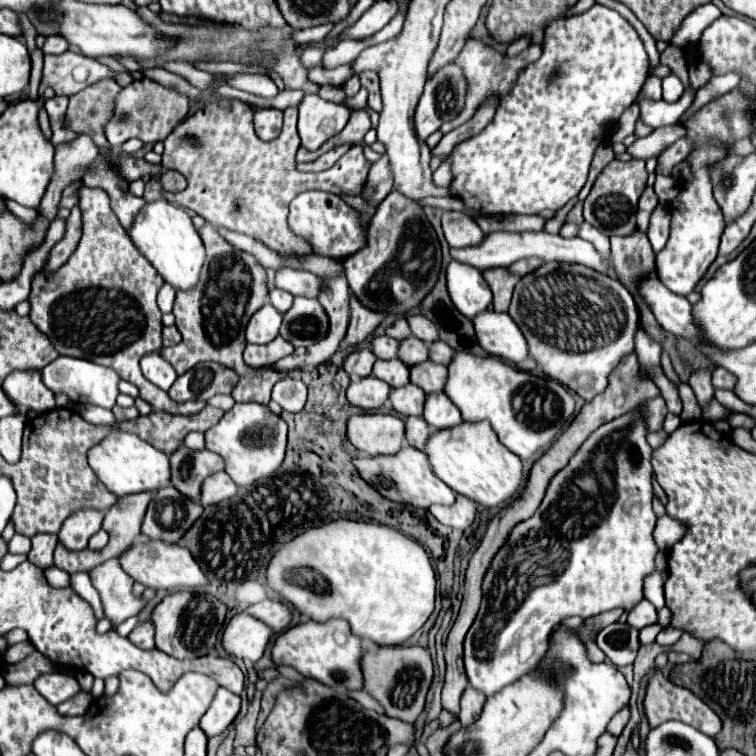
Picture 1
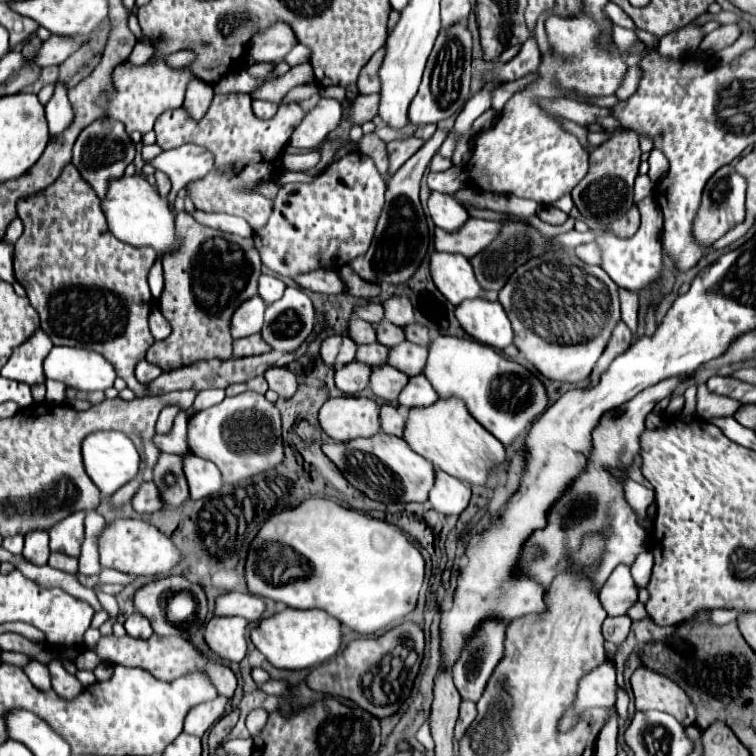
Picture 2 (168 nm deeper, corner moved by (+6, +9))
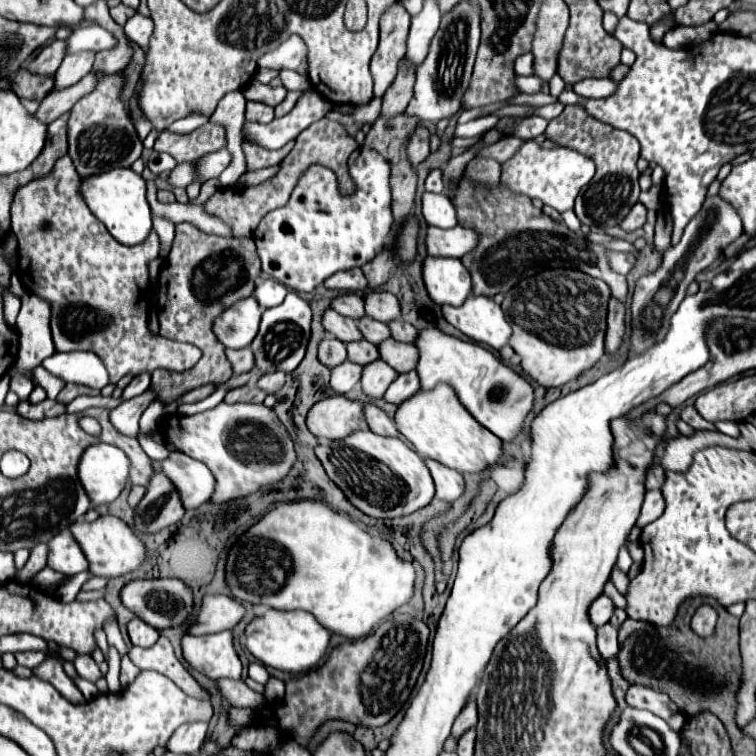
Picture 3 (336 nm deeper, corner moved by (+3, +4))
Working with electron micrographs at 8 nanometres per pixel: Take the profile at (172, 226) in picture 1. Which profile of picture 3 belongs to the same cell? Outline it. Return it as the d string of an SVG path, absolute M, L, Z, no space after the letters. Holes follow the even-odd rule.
M118 167L112 171L104 171L104 175L92 175L92 179L82 179L80 195L92 215L106 225L116 241L124 245L138 245L148 237L152 229L152 215L146 201L146 181L132 169Z

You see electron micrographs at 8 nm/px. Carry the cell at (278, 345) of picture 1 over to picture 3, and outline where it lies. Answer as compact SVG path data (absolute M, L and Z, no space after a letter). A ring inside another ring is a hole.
M250 347L244 349L226 349L226 357L232 363L232 369L236 375L248 373L254 367L254 355L250 351Z

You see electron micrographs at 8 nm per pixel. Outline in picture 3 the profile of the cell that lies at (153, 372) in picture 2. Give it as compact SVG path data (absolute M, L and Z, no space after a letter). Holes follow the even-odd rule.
M140 373L140 375L136 375L136 377L124 387L122 399L132 399L132 397L144 393L144 391L148 389L148 385L150 385L150 373Z

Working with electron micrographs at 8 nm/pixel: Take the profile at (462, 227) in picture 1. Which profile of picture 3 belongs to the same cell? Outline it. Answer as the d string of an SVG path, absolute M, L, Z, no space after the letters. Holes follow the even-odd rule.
M424 193L422 195L422 215L428 225L450 229L456 225L456 211L448 195L444 193Z

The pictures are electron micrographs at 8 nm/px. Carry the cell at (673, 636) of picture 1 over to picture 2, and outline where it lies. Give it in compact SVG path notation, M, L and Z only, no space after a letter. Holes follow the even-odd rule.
M711 610L709 612L709 622L713 622L715 626L721 626L721 624L729 624L737 618L737 612L735 610Z

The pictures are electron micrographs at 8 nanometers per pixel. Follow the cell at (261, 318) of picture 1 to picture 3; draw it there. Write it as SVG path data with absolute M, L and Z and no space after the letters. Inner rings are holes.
M254 297L242 299L232 307L224 309L212 323L212 331L224 347L242 349L252 343L260 325L262 309Z

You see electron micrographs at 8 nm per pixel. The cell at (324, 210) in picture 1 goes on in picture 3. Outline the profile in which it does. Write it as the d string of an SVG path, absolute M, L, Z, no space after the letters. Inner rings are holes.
M362 145L358 147L350 159L350 175L356 183L356 193L352 197L342 197L338 193L338 183L336 175L322 165L312 165L304 175L300 175L290 201L280 207L270 211L258 225L254 233L254 243L258 247L258 257L262 261L262 271L286 285L292 291L314 291L318 285L322 285L330 275L354 267L362 267L364 263L372 261L388 243L390 237L390 227L394 223L392 211L390 211L390 165L388 161L378 153L372 151L370 147Z

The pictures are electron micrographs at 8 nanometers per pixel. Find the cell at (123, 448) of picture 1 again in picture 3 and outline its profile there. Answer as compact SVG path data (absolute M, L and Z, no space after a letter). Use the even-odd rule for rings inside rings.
M106 443L90 445L78 463L78 479L92 505L112 503L128 481L128 457Z

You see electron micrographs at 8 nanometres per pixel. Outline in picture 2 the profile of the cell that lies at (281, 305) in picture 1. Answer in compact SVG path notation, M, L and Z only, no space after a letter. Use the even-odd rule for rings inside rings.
M261 276L259 278L259 296L267 304L279 300L283 290L285 290L285 282L281 278L277 278L277 276Z

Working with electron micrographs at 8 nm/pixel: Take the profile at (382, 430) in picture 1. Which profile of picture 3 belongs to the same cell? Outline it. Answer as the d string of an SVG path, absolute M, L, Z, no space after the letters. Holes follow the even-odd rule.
M334 395L314 403L306 417L306 427L316 437L344 439L354 431L368 429L362 403L350 401L344 395Z

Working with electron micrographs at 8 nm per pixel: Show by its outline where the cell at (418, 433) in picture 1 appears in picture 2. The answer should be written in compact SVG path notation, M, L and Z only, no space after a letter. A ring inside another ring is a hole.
M391 404L381 406L381 428L385 434L393 434L393 436L403 436L405 430L405 420L407 414L403 416L403 412Z

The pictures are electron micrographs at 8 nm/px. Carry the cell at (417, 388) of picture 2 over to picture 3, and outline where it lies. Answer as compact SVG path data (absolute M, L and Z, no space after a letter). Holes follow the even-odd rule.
M408 371L404 375L398 375L392 381L392 387L388 387L388 391L384 393L384 401L394 403L394 405L400 405L408 397L412 397L418 389L420 389L420 381L418 381L416 371Z

